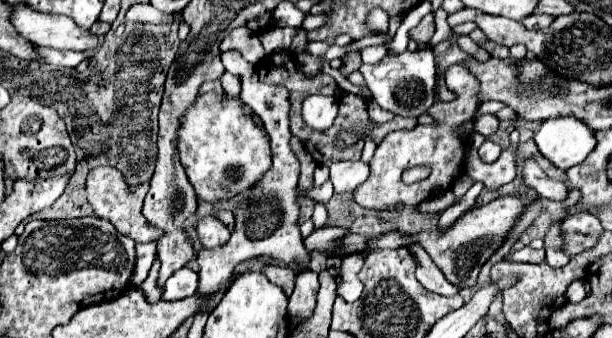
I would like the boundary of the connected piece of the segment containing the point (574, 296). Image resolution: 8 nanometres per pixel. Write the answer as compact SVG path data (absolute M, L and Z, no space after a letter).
M577 278L569 284L569 288L565 290L565 298L567 302L581 302L585 298L585 282L583 278Z

